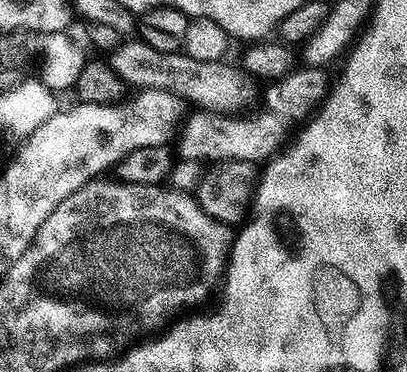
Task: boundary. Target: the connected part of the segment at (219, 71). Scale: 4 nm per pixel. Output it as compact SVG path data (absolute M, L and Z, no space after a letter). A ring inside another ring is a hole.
M125 40L108 55L107 61L122 82L129 88L142 90L166 90L186 103L194 102L195 107L210 114L240 115L245 106L245 89L255 82L240 65L232 66L229 60L208 62L195 60L191 55L178 52L168 54L151 48L140 40Z

